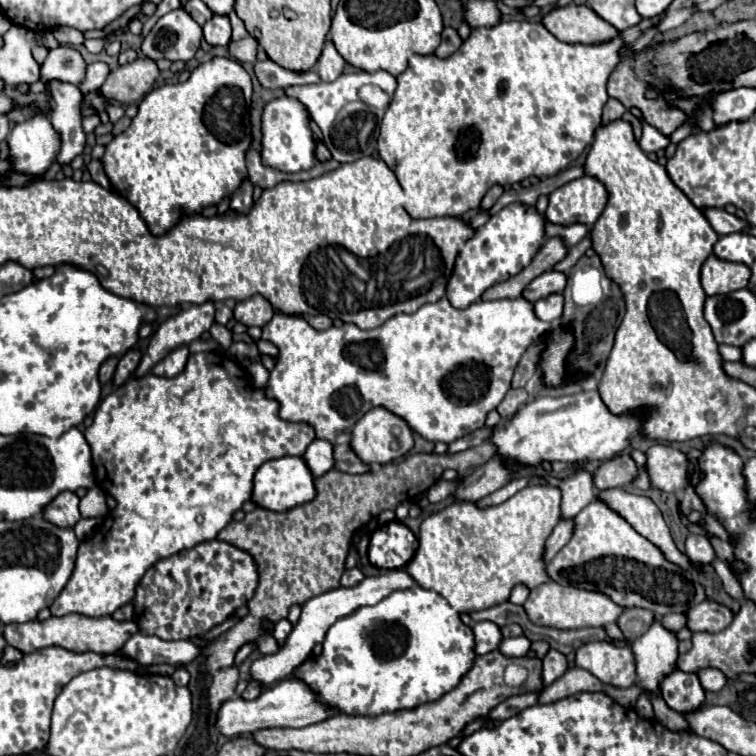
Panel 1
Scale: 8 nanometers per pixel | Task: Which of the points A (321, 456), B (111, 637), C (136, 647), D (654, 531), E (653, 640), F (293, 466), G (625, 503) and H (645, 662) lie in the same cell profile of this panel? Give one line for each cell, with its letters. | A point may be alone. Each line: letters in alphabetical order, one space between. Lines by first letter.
A
B
C
D G
E H
F

